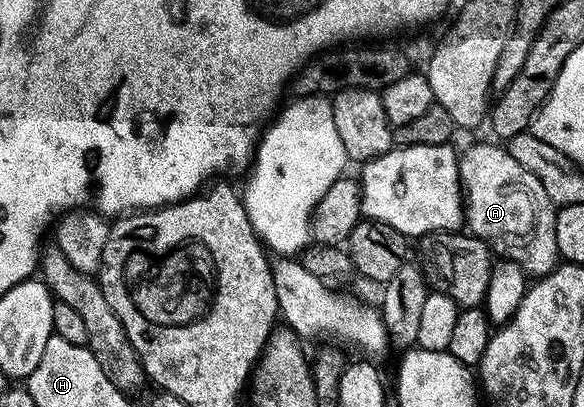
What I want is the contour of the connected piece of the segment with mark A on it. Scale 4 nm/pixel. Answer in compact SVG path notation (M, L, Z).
M473 145L466 153L460 154L463 217L467 225L469 221L468 232L486 241L498 258L519 263L530 278L546 277L559 264L555 239L558 206L553 204L551 195L547 195L545 184L534 173L527 171L527 167L523 167L523 163L515 159L508 148L497 145Z

